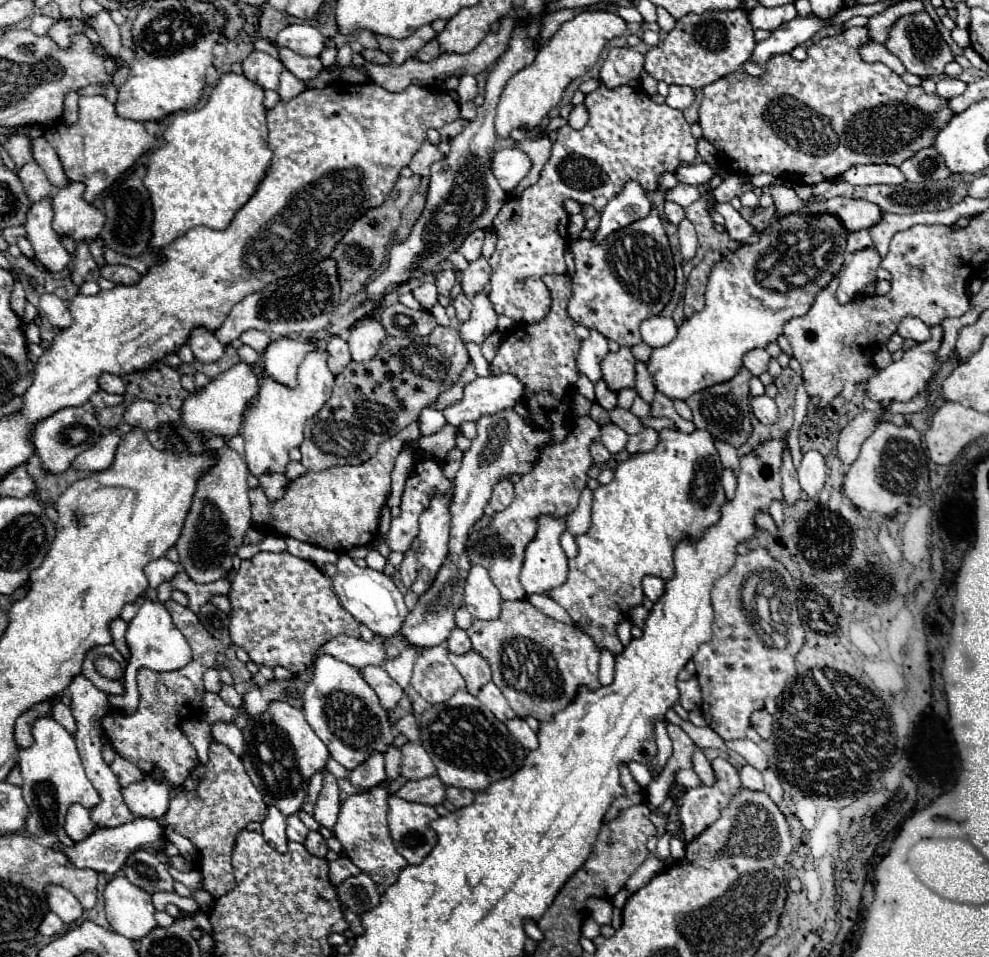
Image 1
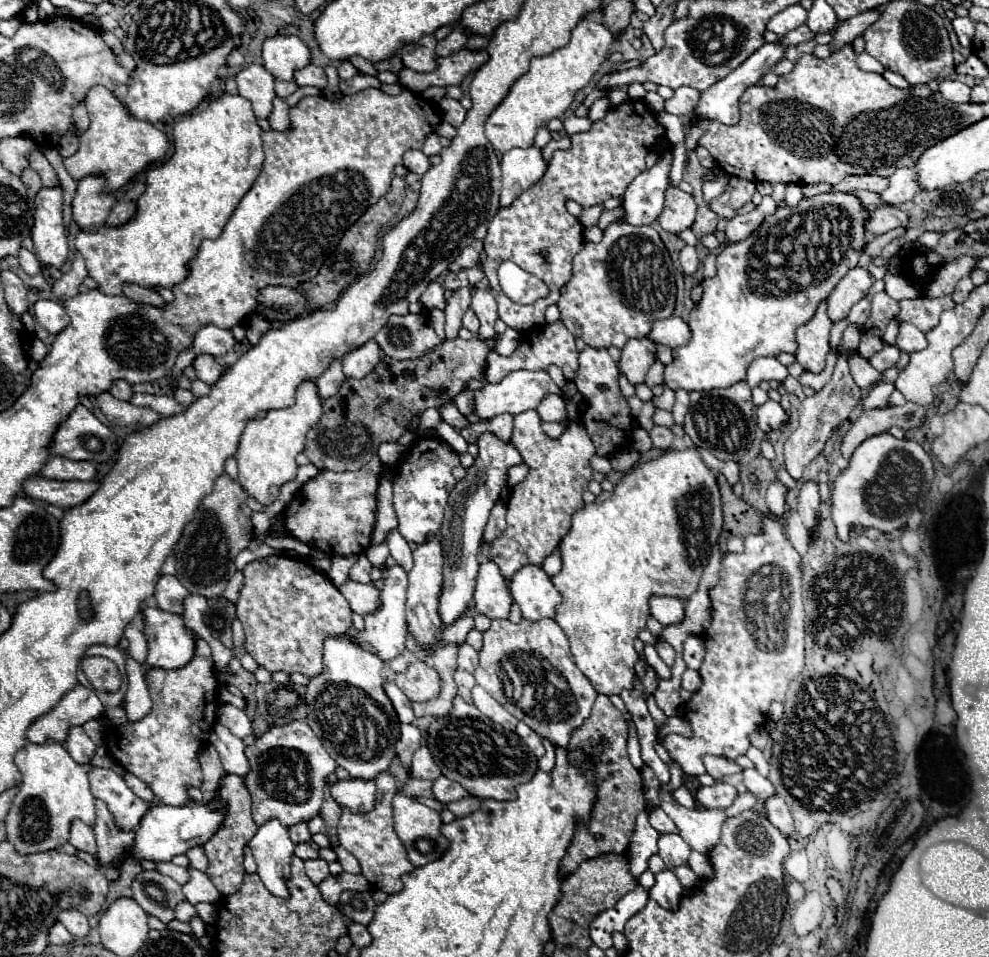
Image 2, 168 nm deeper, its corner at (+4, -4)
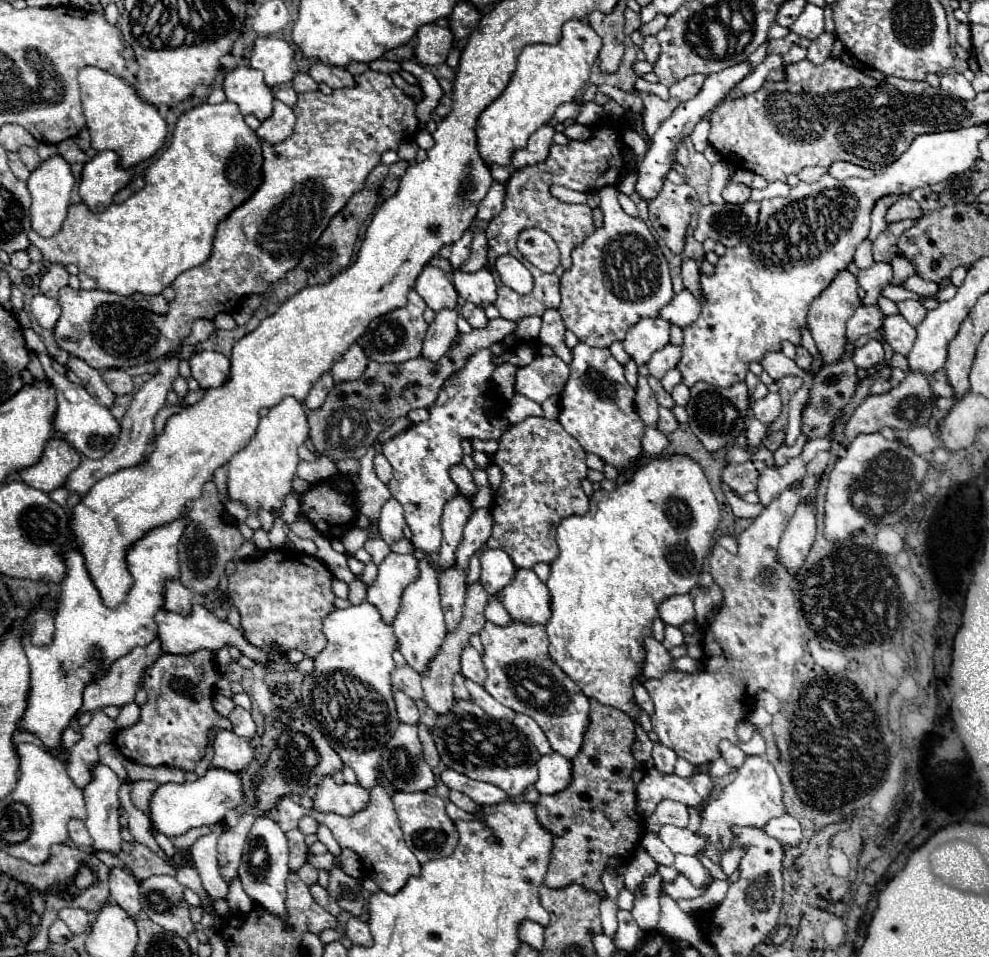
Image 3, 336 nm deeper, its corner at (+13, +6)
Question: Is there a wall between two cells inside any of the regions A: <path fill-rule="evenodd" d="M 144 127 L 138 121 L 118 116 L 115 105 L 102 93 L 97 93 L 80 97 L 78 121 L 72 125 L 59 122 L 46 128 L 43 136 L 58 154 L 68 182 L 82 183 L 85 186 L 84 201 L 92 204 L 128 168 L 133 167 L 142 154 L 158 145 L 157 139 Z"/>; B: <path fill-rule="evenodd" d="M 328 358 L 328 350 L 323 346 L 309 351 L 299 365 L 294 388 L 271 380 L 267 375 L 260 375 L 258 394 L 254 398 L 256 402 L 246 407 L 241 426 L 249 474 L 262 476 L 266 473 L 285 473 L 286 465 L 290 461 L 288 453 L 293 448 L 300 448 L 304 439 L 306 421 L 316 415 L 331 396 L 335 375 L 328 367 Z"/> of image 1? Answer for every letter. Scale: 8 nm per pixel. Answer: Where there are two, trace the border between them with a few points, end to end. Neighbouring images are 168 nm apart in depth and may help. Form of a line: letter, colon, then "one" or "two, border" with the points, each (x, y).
A: one
B: one

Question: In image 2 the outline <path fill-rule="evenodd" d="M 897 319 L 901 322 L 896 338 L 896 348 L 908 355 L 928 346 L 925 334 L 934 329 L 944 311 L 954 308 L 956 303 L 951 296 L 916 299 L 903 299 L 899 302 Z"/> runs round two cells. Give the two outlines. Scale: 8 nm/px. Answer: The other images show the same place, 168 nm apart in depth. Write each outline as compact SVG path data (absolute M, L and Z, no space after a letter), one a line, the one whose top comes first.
M924 296L916 299L903 299L899 302L900 311L897 319L900 322L909 322L916 325L922 333L926 334L934 329L940 321L944 311L954 308L956 303L951 296L927 298Z
M901 322L895 346L899 351L910 355L915 351L926 349L928 342L925 334L916 325L909 322Z

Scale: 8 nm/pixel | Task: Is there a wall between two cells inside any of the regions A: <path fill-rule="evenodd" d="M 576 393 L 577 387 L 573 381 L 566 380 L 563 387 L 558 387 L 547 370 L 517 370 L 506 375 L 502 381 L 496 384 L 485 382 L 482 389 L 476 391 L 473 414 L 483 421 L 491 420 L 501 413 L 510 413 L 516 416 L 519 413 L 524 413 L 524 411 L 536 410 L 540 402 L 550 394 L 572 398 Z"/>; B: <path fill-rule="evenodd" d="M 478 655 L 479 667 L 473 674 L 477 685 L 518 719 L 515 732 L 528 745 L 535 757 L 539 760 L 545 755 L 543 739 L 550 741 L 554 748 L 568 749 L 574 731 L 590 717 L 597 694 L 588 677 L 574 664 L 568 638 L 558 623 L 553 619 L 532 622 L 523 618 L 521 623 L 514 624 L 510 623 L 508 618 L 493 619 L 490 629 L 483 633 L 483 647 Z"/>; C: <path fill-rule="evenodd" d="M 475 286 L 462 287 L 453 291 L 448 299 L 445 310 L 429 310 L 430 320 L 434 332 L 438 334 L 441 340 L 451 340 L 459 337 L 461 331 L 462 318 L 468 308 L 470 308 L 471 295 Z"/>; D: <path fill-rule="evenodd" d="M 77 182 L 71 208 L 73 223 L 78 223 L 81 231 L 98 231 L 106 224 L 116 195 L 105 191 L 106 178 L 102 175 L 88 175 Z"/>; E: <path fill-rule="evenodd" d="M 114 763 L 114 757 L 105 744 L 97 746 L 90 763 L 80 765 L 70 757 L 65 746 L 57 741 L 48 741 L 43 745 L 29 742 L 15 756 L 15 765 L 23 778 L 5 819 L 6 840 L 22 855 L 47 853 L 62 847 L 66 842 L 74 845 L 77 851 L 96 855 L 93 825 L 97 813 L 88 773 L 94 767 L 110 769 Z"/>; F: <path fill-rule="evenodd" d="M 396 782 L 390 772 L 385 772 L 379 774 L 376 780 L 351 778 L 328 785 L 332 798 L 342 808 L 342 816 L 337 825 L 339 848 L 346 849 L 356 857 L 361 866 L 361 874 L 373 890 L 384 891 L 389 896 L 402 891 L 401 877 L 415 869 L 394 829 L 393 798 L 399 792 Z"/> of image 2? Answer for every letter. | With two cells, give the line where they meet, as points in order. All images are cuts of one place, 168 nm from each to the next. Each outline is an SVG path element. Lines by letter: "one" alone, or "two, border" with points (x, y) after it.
A: one
B: two, border (519, 722), (522, 720), (543, 738)
C: two, border (443, 310), (444, 325), (445, 339)
D: one
E: two, border (92, 827), (76, 818), (71, 823), (68, 841)
F: two, border (375, 780), (376, 797), (371, 809), (367, 812), (354, 812), (345, 807), (342, 808)

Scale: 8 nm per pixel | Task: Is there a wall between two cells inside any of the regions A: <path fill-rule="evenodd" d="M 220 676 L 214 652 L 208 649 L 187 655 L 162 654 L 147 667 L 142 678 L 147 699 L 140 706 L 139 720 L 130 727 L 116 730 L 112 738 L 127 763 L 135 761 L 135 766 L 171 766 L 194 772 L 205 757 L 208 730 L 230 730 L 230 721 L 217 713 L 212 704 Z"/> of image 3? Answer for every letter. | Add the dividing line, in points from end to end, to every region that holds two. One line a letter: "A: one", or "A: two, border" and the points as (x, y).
A: one

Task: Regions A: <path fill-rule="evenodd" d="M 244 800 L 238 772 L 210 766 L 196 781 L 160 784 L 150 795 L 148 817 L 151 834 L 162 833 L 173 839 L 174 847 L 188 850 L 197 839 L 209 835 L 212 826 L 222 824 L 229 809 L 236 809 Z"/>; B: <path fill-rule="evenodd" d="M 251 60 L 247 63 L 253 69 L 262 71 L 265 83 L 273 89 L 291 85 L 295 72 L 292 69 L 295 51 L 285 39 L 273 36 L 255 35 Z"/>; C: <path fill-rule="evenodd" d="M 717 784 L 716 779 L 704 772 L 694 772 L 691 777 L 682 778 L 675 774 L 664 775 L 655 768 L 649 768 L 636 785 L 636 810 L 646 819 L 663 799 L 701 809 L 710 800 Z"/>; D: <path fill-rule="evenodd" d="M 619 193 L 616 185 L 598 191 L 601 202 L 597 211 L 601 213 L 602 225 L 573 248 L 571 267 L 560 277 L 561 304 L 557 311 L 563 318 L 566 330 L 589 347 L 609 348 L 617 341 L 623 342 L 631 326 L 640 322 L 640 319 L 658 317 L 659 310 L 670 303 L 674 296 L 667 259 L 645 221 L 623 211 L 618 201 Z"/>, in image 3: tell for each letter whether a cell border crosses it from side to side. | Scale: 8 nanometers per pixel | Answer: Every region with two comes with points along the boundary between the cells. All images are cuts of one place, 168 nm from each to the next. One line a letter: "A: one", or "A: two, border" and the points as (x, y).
A: two, border (211, 828), (206, 825), (196, 826), (172, 838)
B: one
C: one
D: one

